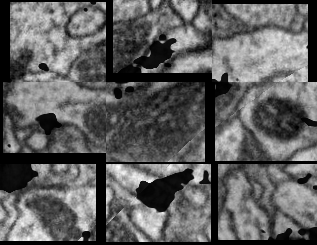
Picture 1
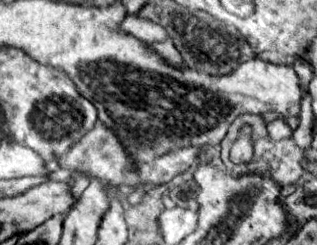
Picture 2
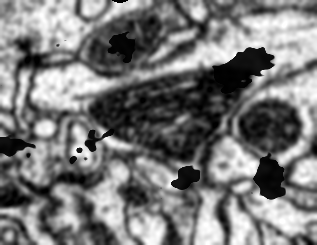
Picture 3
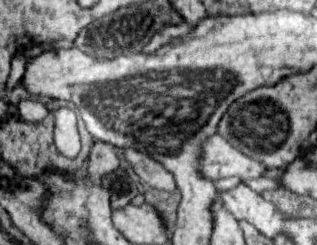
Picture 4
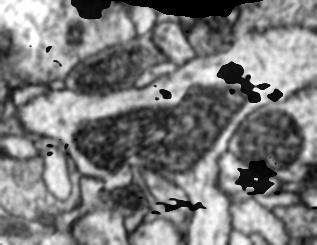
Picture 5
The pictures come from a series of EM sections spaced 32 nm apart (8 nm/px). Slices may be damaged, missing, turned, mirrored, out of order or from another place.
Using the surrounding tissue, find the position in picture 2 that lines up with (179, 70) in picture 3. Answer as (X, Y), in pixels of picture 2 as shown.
(148, 65)

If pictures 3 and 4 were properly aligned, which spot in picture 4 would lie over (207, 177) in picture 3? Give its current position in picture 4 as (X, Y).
(193, 173)

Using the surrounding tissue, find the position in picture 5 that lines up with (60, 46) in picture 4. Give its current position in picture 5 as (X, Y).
(49, 86)

